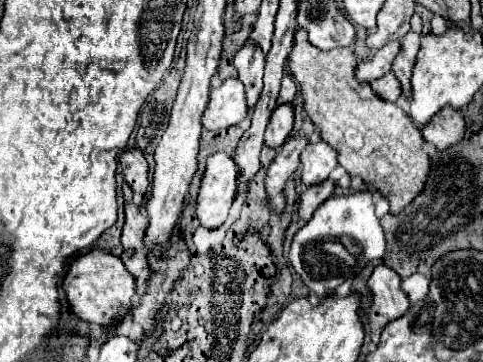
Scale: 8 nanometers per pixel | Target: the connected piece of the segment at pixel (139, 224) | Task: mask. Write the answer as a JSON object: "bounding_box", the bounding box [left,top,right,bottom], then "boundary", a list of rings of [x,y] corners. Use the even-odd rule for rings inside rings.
{"bounding_box":[122,183,146,251],"boundary":[[[124,183],[122,189],[124,189],[124,213],[126,213],[126,221],[122,227],[122,245],[124,245],[124,249],[140,251],[142,249],[142,231],[146,231],[146,215],[142,215],[138,205],[134,205],[130,185]]]}

